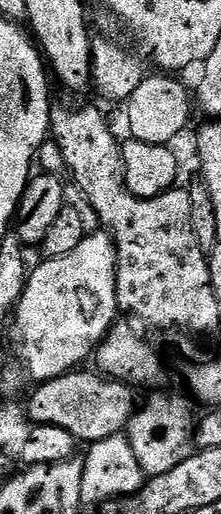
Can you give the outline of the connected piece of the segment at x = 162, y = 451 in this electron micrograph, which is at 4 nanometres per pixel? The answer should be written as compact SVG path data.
M154 395L146 404L139 406L124 435L139 461L146 477L163 475L176 469L180 461L192 454L196 447L196 415L178 395Z

